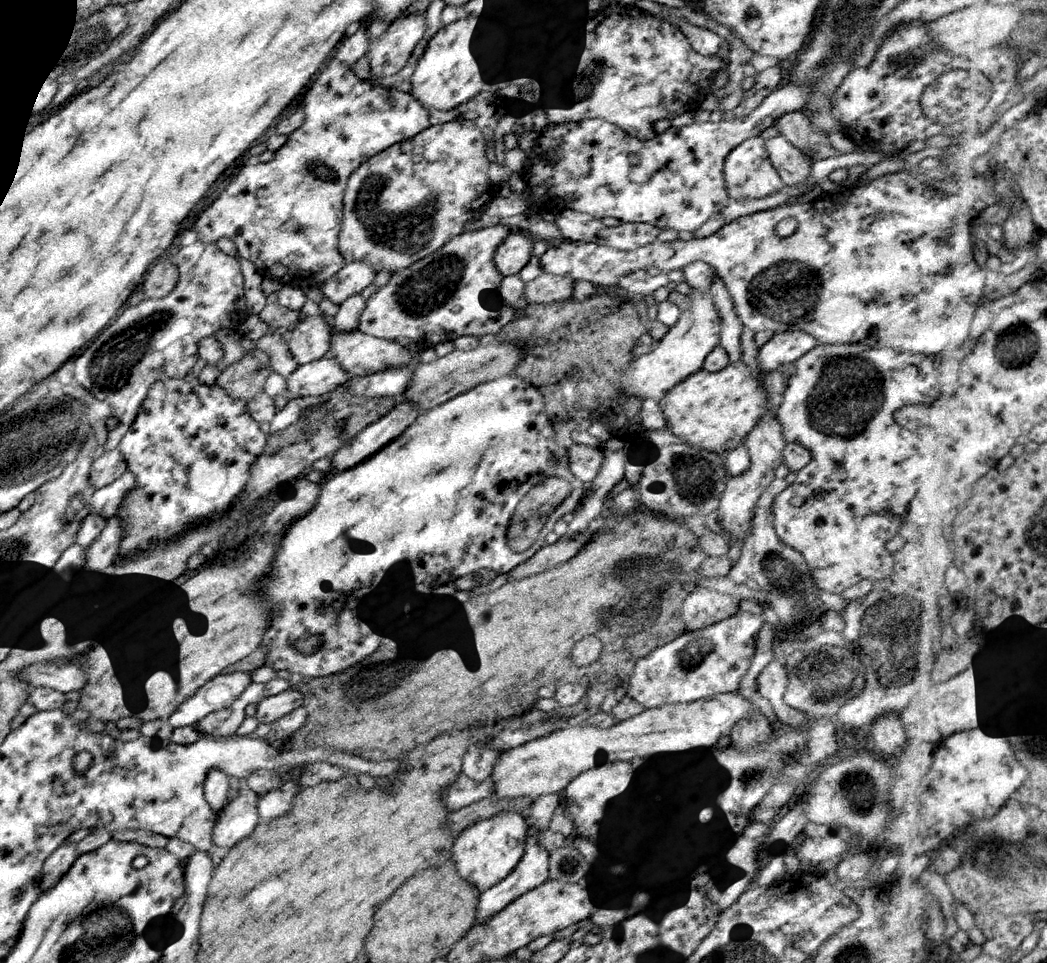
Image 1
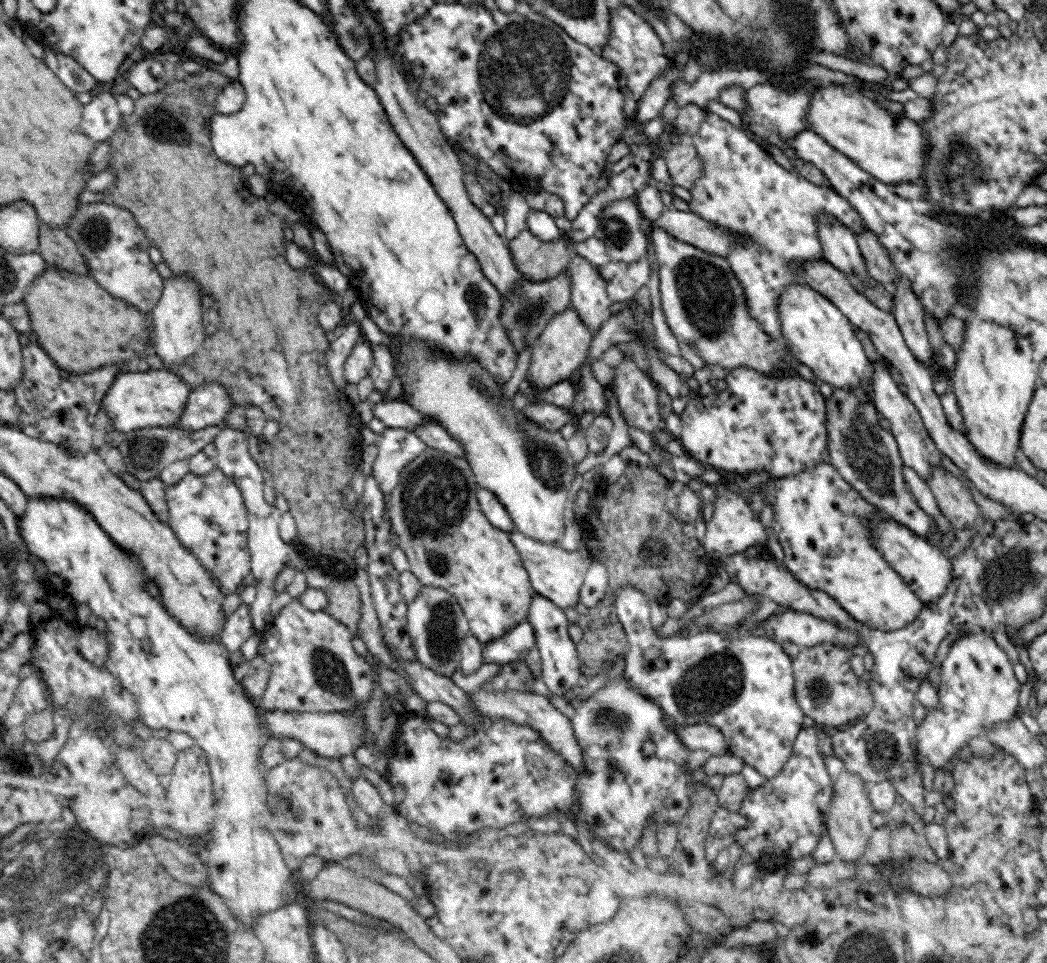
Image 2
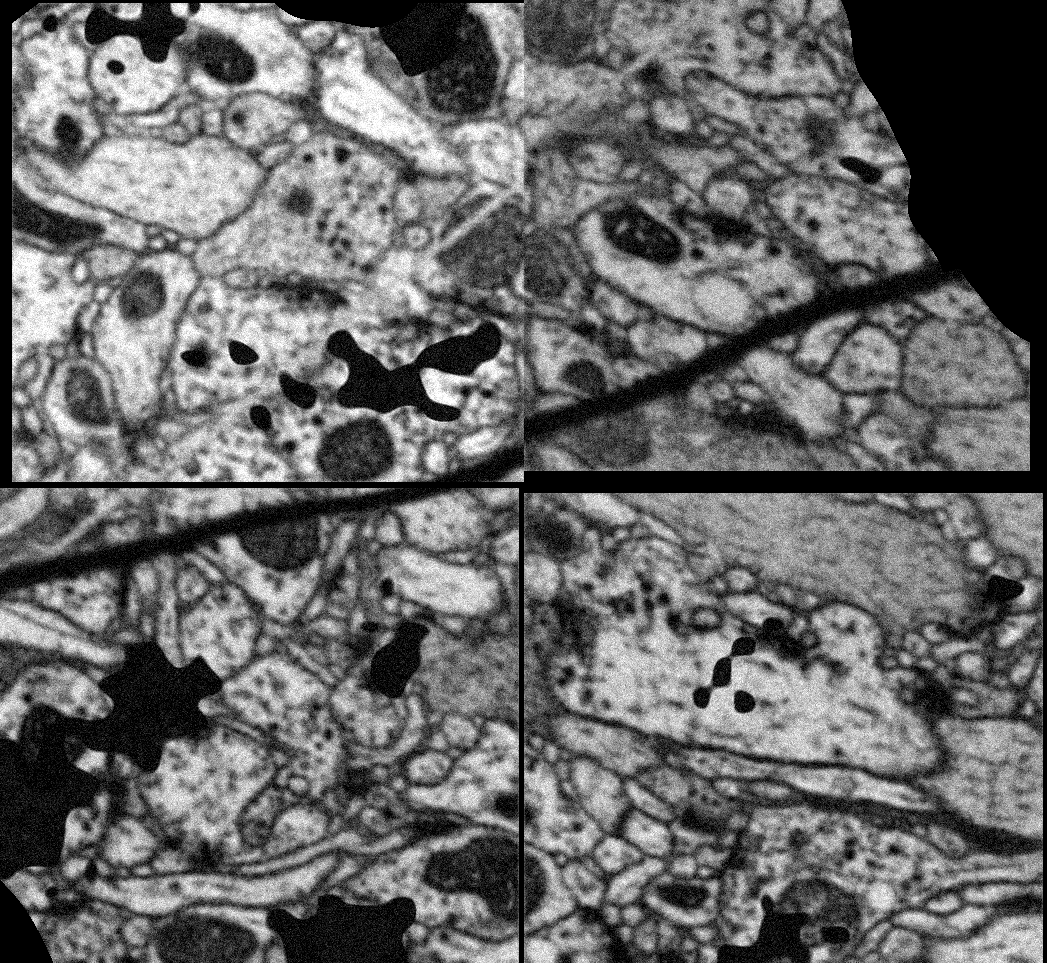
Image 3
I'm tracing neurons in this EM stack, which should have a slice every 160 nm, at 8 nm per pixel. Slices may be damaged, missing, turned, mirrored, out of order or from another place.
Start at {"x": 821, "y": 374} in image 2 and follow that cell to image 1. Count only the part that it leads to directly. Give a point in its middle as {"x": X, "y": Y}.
{"x": 460, "y": 59}

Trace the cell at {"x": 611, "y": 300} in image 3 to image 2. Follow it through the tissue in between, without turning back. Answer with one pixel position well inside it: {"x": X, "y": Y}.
{"x": 238, "y": 627}

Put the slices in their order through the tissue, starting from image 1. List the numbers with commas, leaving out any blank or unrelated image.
1, 3, 2

